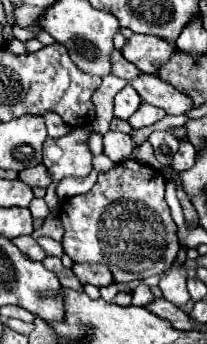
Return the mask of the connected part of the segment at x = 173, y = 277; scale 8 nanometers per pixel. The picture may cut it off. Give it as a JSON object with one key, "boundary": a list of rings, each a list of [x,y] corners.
{"boundary":[[[180,250],[174,266],[166,272],[166,276],[158,284],[160,290],[162,290],[162,296],[168,302],[172,302],[174,306],[184,306],[184,304],[190,302],[190,294],[186,290],[186,272],[178,270],[178,264],[182,264],[184,260],[186,260],[186,252]]]}

